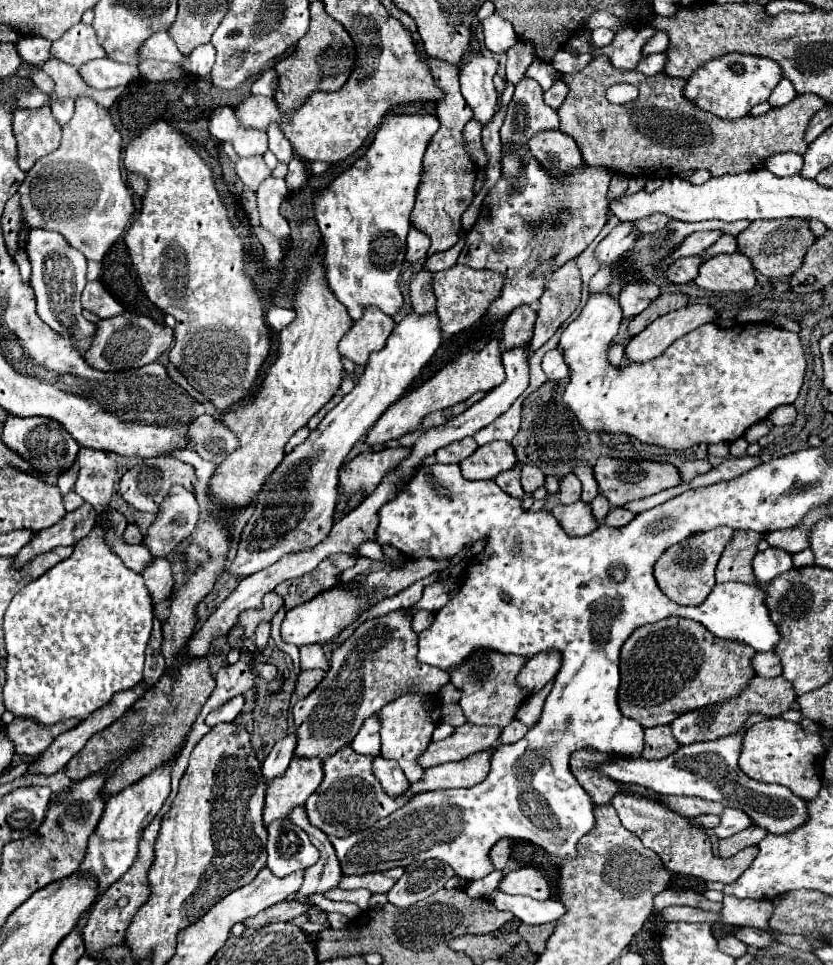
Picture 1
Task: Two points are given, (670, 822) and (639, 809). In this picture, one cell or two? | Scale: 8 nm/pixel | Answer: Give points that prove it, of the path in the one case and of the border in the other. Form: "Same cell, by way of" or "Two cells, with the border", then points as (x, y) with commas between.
Same cell, by way of (654, 811)

